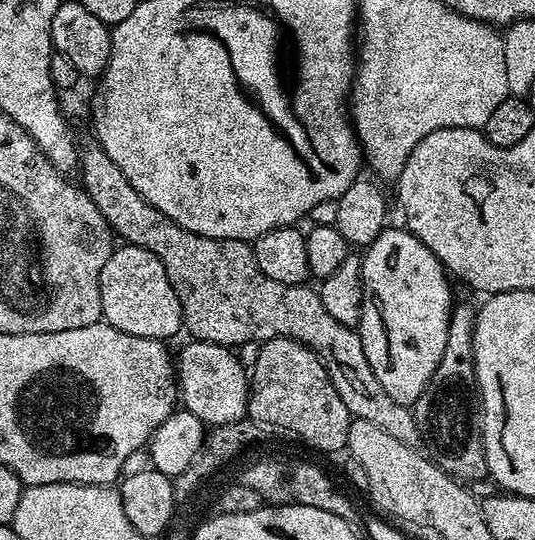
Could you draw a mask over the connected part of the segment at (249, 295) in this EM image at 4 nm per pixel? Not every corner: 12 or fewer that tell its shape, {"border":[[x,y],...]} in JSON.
{"border":[[93,149],[78,175],[125,244],[166,269],[193,340],[293,339],[352,419],[421,446],[311,286],[258,269],[252,243],[182,229]]}

